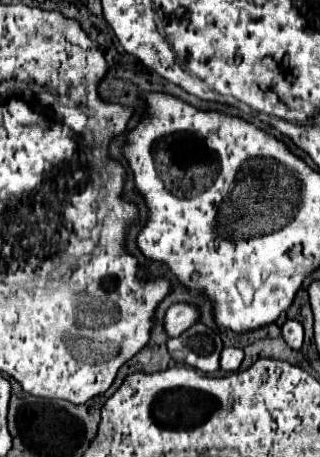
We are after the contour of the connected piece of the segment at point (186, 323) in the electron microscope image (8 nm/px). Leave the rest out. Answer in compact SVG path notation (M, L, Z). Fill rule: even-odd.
M176 303L166 311L166 331L170 337L178 337L184 333L190 325L198 323L200 319L200 307L192 303Z

